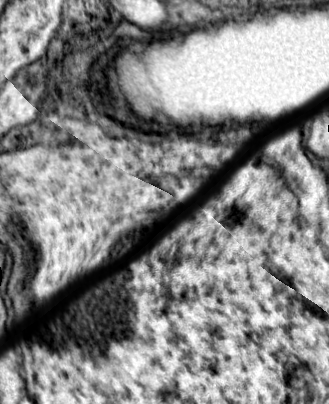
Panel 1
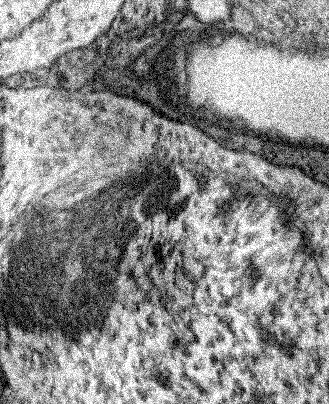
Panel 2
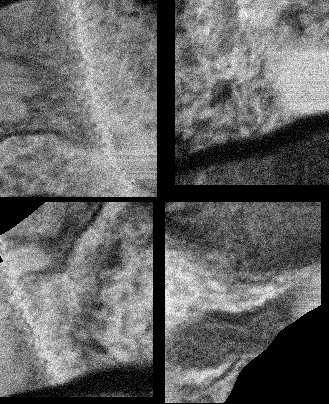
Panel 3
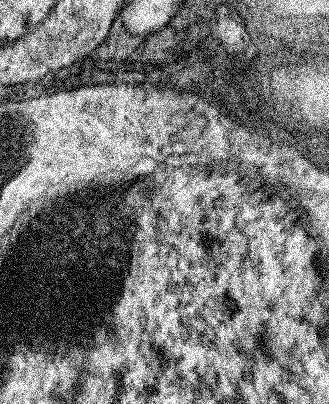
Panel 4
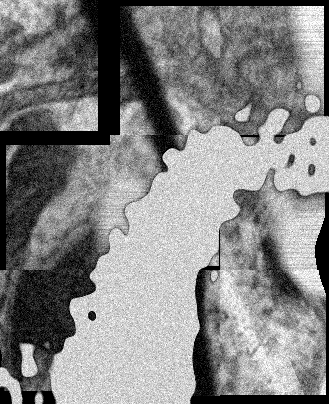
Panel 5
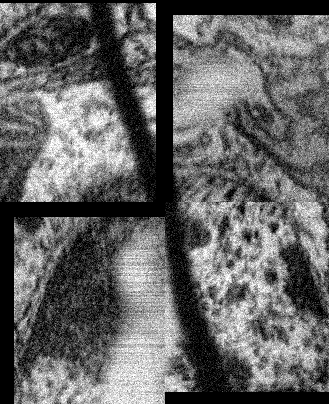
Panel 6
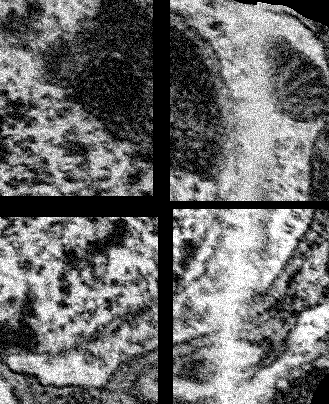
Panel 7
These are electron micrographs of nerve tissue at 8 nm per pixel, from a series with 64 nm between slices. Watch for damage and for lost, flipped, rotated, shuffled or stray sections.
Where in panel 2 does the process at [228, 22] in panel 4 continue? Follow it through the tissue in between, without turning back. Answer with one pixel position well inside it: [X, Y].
[208, 3]

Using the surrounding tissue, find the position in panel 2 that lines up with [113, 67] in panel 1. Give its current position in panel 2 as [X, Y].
[159, 58]

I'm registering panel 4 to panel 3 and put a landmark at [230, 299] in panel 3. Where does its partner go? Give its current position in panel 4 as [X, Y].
[17, 193]

